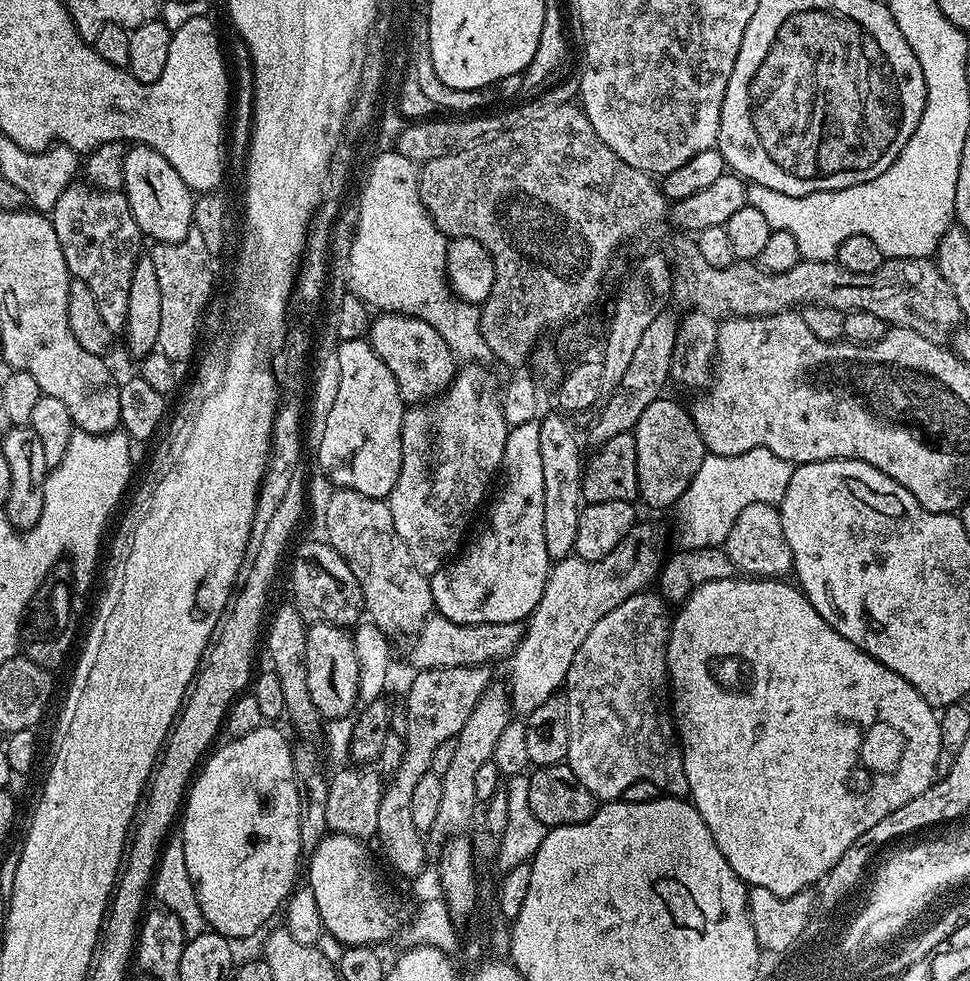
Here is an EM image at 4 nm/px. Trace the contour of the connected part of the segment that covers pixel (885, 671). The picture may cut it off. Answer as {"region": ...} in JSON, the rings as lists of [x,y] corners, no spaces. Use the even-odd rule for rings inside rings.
{"region":[[[731,578],[699,585],[679,605],[680,613],[671,617],[668,634],[670,715],[680,753],[684,756],[690,802],[698,810],[702,822],[706,822],[718,850],[722,850],[722,858],[730,862],[730,870],[753,888],[770,890],[770,894],[779,896],[793,896],[823,880],[838,858],[842,858],[870,826],[882,822],[886,814],[894,814],[898,806],[906,806],[906,802],[918,798],[918,794],[934,783],[940,753],[940,717],[937,709],[928,704],[906,678],[894,674],[894,670],[882,666],[882,662],[854,646],[854,642],[842,638],[842,634],[814,610],[795,583],[784,584],[788,582],[780,578],[740,579],[744,580]]]}

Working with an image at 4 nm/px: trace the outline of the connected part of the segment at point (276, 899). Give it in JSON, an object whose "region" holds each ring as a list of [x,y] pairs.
{"region":[[[261,726],[246,734],[246,738],[229,739],[227,743],[220,749],[217,747],[203,761],[191,781],[182,809],[182,837],[190,882],[207,927],[239,942],[243,936],[254,935],[276,911],[279,913],[294,891],[296,863],[302,860],[298,830],[300,803],[292,765],[292,744],[276,726]]]}

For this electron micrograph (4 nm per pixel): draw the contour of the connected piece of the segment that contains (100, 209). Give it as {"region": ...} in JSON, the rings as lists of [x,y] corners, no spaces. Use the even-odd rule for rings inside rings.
{"region":[[[73,182],[62,190],[58,202],[54,202],[50,219],[69,273],[90,286],[98,311],[113,334],[123,333],[126,302],[130,302],[130,282],[142,252],[142,233],[138,222],[134,222],[130,202],[123,191],[103,192],[87,182]]]}

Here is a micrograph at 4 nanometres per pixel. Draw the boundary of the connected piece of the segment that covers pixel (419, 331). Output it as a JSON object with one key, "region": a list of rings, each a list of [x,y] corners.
{"region":[[[386,312],[373,319],[366,339],[378,358],[386,362],[386,370],[394,374],[394,382],[398,382],[400,397],[405,402],[427,402],[452,385],[458,371],[458,361],[452,355],[450,346],[446,346],[442,334],[438,334],[430,322],[397,312]]]}

